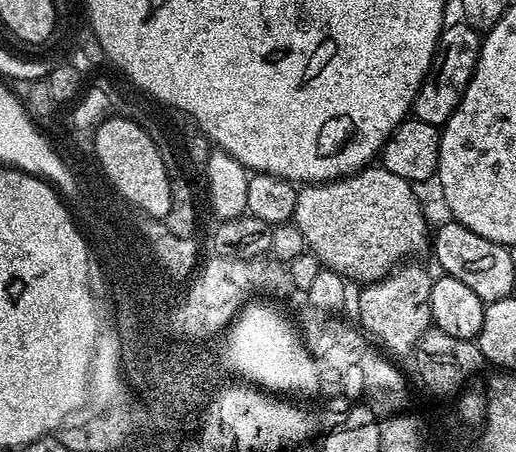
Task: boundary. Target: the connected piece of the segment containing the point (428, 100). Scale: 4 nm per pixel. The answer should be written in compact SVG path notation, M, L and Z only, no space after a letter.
M463 23L445 24L436 44L432 65L428 69L428 74L425 75L418 95L412 104L415 120L437 127L443 127L448 122L450 115L454 115L458 103L462 103L462 95L474 75L476 64L480 58L481 44L482 37L477 30Z

